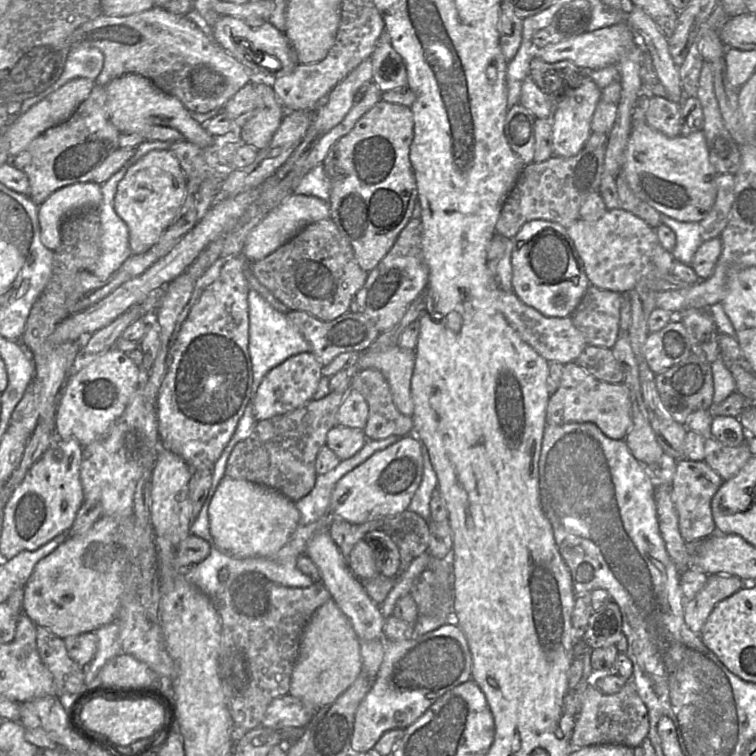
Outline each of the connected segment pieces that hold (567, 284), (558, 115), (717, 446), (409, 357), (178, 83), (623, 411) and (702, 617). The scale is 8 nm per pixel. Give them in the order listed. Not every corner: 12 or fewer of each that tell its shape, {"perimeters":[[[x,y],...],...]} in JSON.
{"perimeters":[[[526,222],[512,288],[544,316],[570,316],[590,283],[566,228]],[[585,73],[551,115],[553,156],[584,149],[601,89]],[[707,435],[706,462],[726,481],[753,456],[744,442],[728,447]],[[415,350],[361,352],[357,370],[386,378],[400,413],[412,416]],[[101,13],[70,36],[105,86],[152,80],[191,113],[225,106],[251,69],[199,20]],[[564,364],[546,424],[593,423],[625,439],[629,389]],[[708,575],[685,600],[684,620],[700,634],[714,606],[745,585],[734,575]]]}

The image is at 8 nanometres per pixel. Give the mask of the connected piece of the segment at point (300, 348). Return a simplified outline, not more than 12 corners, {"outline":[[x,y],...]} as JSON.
{"outline":[[256,290],[248,294],[251,400],[265,375],[311,346]]}

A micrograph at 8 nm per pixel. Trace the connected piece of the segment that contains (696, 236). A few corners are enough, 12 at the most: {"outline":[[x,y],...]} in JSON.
{"outline":[[665,214],[661,221],[676,235],[674,260],[691,265],[703,242],[699,222]]}

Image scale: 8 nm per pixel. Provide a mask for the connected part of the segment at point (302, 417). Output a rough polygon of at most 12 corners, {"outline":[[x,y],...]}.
{"outline":[[347,393],[257,421],[225,477],[293,502]]}

